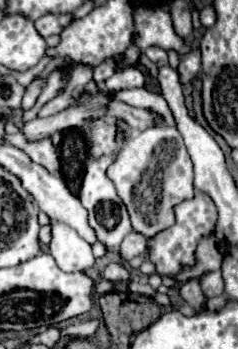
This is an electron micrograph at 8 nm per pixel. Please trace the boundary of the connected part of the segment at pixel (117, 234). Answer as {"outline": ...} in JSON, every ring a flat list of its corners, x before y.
{"outline":[[115,155,89,160,81,185,81,205,89,213,89,225,93,227,97,241,101,241,107,251,117,251,123,237,133,231,131,221,129,221,129,213,127,213,123,201,119,201,119,195,115,193,115,185,111,185,111,181,107,181,107,175,105,175,105,169,107,169,107,165,111,165,113,159,115,159]]}

